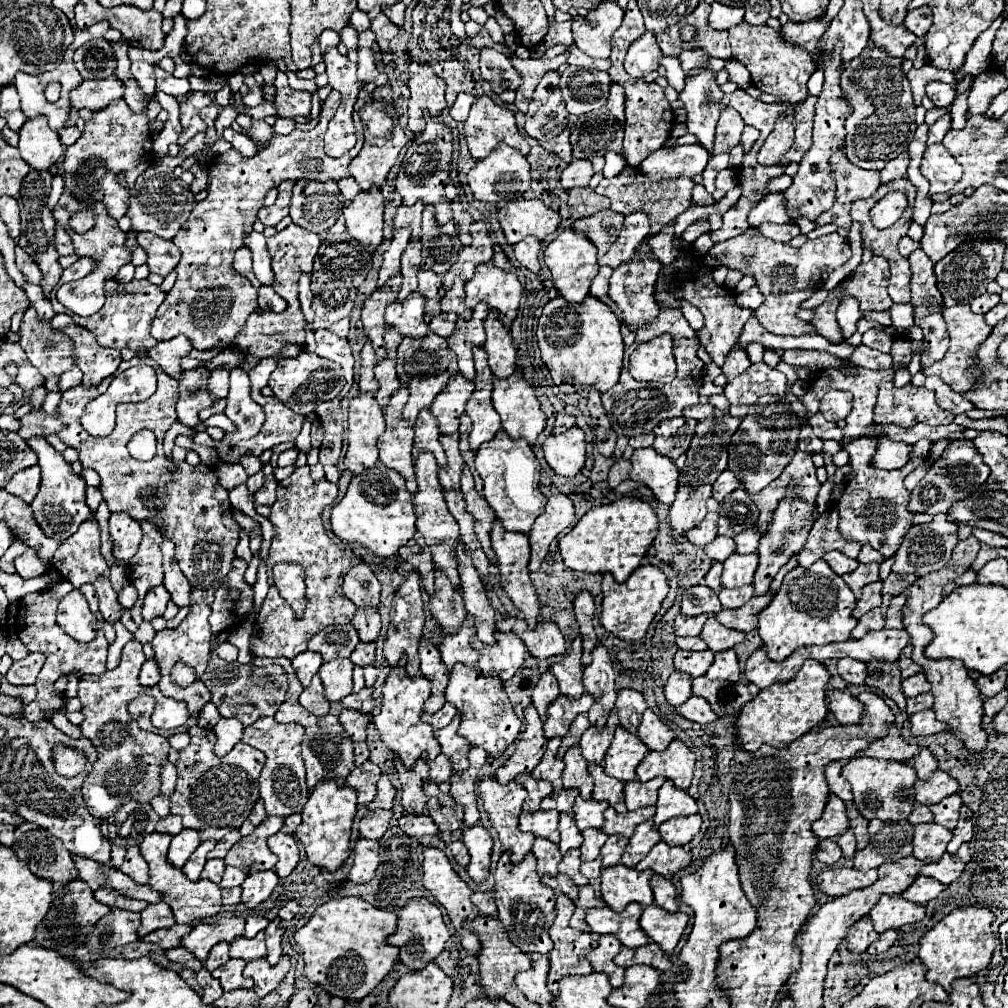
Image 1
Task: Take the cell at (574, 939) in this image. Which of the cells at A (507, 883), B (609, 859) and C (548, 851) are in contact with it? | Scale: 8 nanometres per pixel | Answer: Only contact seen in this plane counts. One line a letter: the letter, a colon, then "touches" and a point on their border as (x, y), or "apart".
A: touches (551, 925)
B: apart
C: apart

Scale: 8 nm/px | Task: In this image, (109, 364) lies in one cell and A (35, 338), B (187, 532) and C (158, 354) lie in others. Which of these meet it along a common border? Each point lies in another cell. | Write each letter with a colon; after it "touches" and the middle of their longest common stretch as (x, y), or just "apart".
A: touches (67, 337)
B: touches (103, 378)
C: apart

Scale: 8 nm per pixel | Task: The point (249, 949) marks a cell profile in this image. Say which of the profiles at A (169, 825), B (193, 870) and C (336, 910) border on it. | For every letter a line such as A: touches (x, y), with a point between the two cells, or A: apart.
A: apart
B: apart
C: apart

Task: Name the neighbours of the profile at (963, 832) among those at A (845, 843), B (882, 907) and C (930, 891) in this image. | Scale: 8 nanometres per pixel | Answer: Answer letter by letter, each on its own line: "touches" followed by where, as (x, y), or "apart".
A: apart
B: apart
C: apart

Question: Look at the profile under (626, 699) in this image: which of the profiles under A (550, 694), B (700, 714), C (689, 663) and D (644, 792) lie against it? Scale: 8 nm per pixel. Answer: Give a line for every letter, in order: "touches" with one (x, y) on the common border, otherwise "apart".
A: apart
B: apart
C: apart
D: apart

